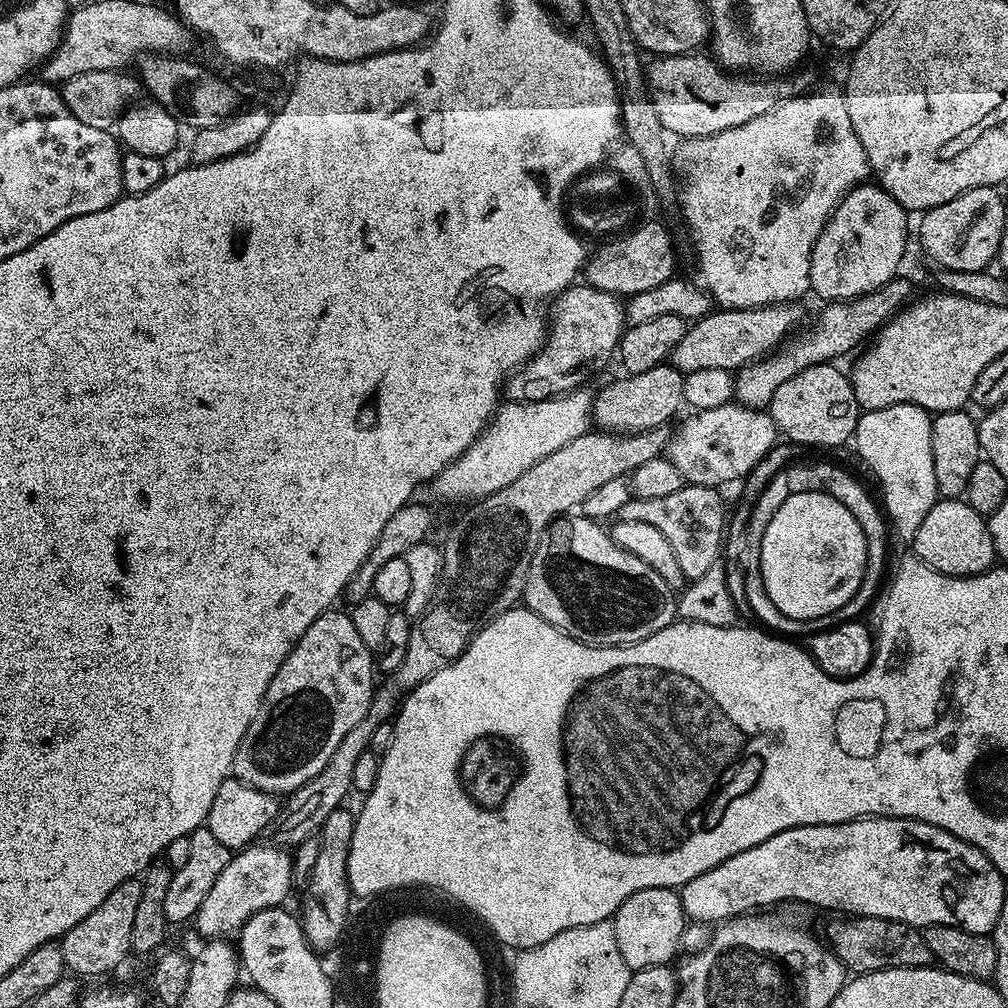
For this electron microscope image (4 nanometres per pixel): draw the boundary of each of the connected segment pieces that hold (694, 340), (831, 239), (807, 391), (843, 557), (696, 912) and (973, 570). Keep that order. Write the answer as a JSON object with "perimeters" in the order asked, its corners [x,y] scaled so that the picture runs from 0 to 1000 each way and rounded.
{"perimeters":[[[[762,302],[758,306],[723,306],[721,308],[707,308],[695,317],[689,318],[678,331],[677,339],[669,343],[665,360],[680,371],[688,367],[733,367],[746,362],[755,355],[769,350],[779,340],[782,328],[794,317],[794,310],[786,302]]],[[[858,181],[839,191],[821,215],[815,232],[812,232],[806,245],[802,273],[806,281],[805,289],[811,290],[817,300],[842,300],[883,280],[890,273],[892,266],[889,265],[897,254],[897,241],[901,238],[901,217],[903,214],[899,207],[868,182]]],[[[825,359],[804,363],[788,371],[788,375],[780,375],[780,379],[768,387],[760,408],[771,426],[788,439],[803,440],[806,444],[829,444],[848,434],[855,406],[849,398],[844,376],[838,370],[836,373],[829,363]]],[[[784,488],[755,534],[754,569],[764,597],[789,615],[807,615],[829,607],[855,581],[861,539],[851,514],[818,488]]],[[[863,810],[856,813],[844,813],[838,817],[805,817],[804,819],[791,819],[791,821],[784,823],[776,823],[772,827],[760,831],[760,835],[756,835],[744,843],[736,843],[732,847],[728,847],[728,851],[722,851],[720,855],[708,859],[708,863],[700,863],[700,867],[694,867],[692,871],[681,875],[678,881],[674,882],[674,887],[675,894],[679,899],[680,910],[684,914],[695,913],[698,917],[707,916],[706,918],[709,918],[711,915],[721,915],[745,906],[747,903],[758,903],[754,901],[760,900],[761,897],[774,897],[777,893],[795,893],[796,896],[807,897],[810,901],[826,901],[829,907],[837,906],[846,909],[866,909],[867,911],[890,913],[914,923],[922,921],[924,917],[934,917],[978,929],[983,926],[984,921],[990,915],[990,907],[998,900],[996,877],[998,877],[997,870],[992,868],[992,864],[986,859],[986,855],[982,855],[980,848],[964,837],[960,837],[954,831],[914,813],[892,813],[886,810]]],[[[952,494],[930,495],[923,510],[915,514],[915,522],[907,529],[908,536],[911,555],[939,571],[970,571],[981,566],[989,555],[979,515]]]]}

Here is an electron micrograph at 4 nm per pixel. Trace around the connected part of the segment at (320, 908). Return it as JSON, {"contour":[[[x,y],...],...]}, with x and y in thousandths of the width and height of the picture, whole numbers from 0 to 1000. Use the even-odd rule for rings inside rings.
{"contour":[[[338,800],[332,802],[323,810],[320,817],[315,821],[316,845],[314,854],[312,857],[310,868],[305,874],[306,887],[302,891],[302,909],[300,916],[302,923],[312,921],[313,923],[313,934],[310,939],[314,943],[321,941],[321,937],[329,935],[331,929],[335,927],[335,921],[339,917],[339,905],[343,899],[343,881],[341,881],[341,856],[343,854],[341,842],[347,838],[347,814],[345,810],[346,801]]]}

